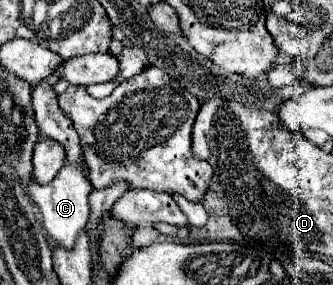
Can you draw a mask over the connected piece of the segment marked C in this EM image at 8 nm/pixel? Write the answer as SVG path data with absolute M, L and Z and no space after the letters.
M81 157L79 163L67 163L61 167L61 171L55 175L55 179L49 185L38 185L34 182L25 183L28 193L35 199L43 213L43 225L47 231L47 239L51 245L61 245L65 249L71 249L79 231L87 225L89 219L89 193L93 191L93 185L87 179L87 165Z

